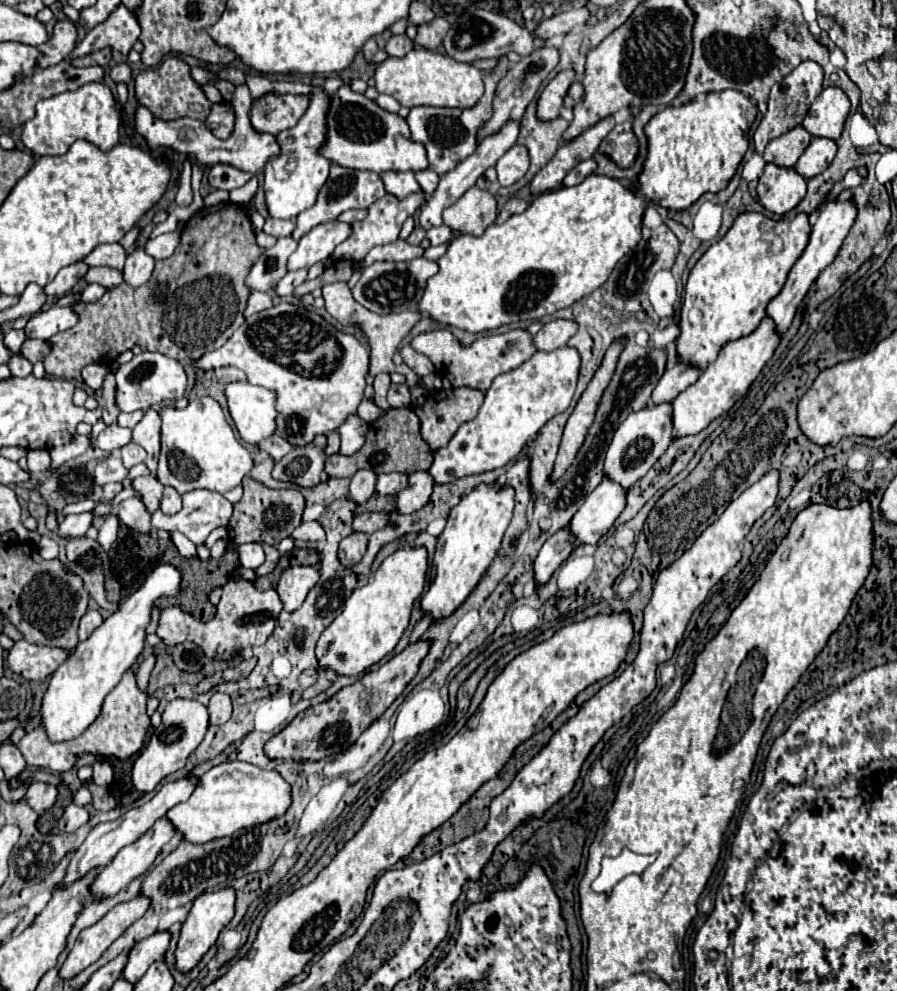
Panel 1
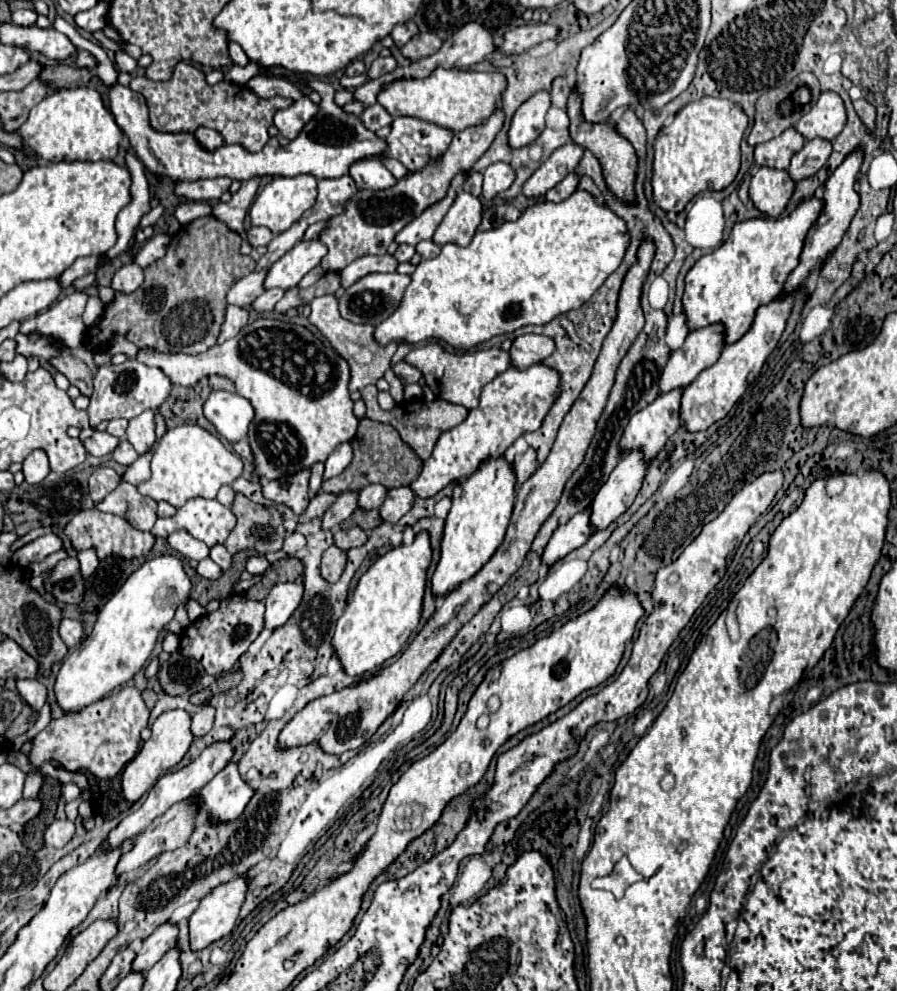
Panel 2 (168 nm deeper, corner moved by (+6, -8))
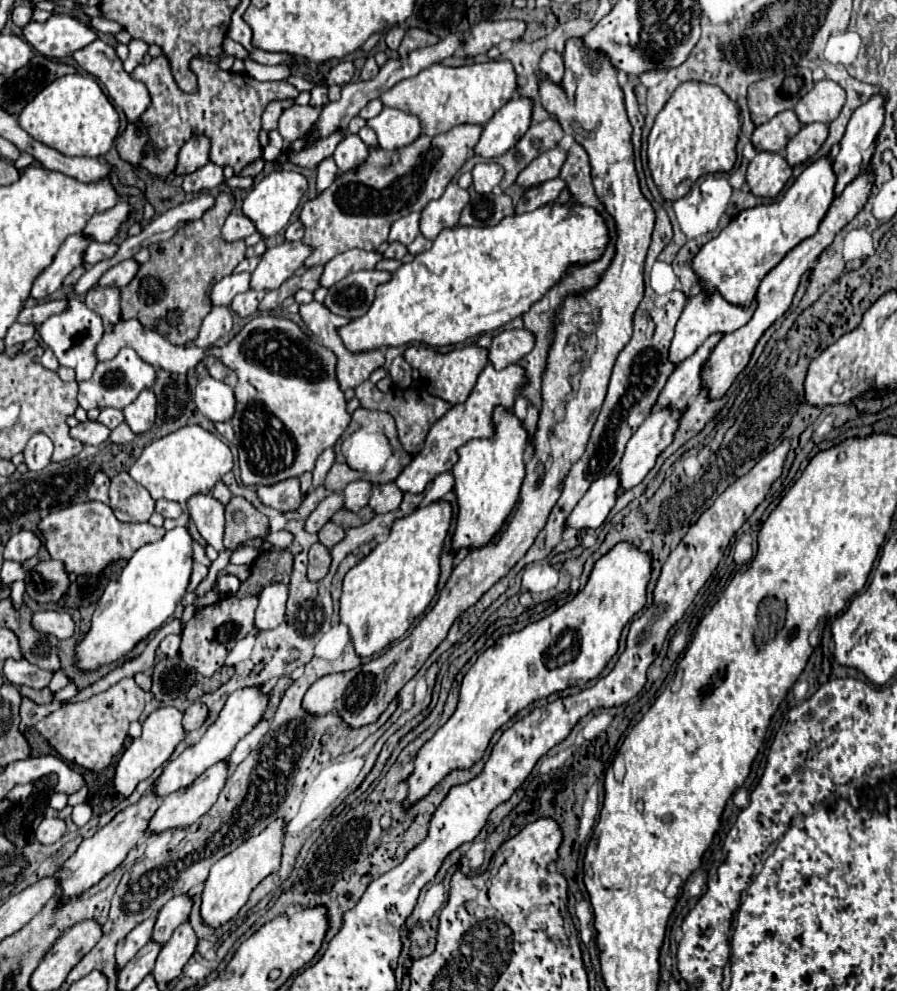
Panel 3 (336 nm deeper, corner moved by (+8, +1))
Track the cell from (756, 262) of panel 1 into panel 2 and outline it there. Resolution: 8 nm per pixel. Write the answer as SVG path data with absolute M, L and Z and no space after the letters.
M811 196L803 198L785 218L751 218L737 222L729 238L717 250L699 258L685 276L683 310L689 330L723 322L727 344L739 340L751 328L755 310L777 298L787 276L799 264L803 240L823 208L823 198Z

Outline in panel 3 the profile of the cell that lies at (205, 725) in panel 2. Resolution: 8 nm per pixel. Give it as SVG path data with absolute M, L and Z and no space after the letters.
M195 701L185 713L183 713L183 727L187 731L191 729L199 729L207 719L207 705L201 701Z

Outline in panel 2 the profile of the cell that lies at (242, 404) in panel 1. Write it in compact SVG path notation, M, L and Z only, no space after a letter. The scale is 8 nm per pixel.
M211 392L203 404L203 414L215 430L233 444L247 436L255 410L237 392Z

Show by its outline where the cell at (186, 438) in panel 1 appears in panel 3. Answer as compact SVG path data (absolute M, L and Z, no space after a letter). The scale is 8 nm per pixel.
M185 425L143 449L141 457L129 469L129 475L141 483L153 499L185 503L197 493L209 493L213 485L233 469L231 449L213 433L199 425Z

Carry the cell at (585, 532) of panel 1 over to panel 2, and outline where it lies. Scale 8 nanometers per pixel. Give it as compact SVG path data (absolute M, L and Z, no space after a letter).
M641 450L623 454L609 480L597 492L591 504L591 526L597 530L607 528L615 518L619 518L635 500L643 478L647 476L649 460L643 458Z

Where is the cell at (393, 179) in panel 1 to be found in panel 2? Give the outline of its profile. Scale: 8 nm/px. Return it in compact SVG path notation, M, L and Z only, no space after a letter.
M363 158L363 162L355 162L355 166L349 170L349 176L359 188L367 190L383 190L395 184L393 174L381 164L379 158Z

